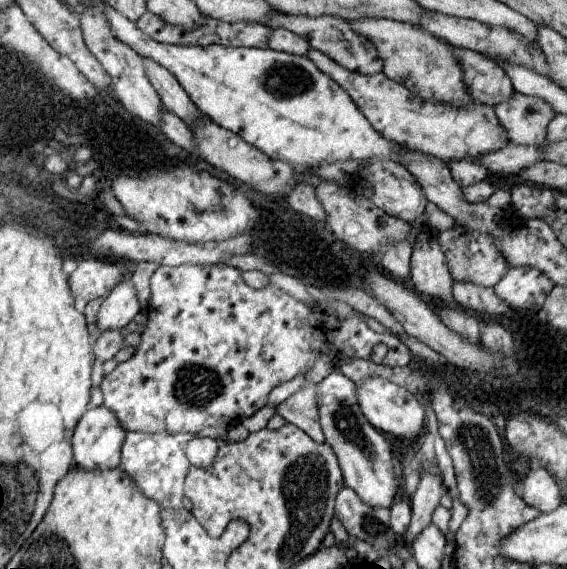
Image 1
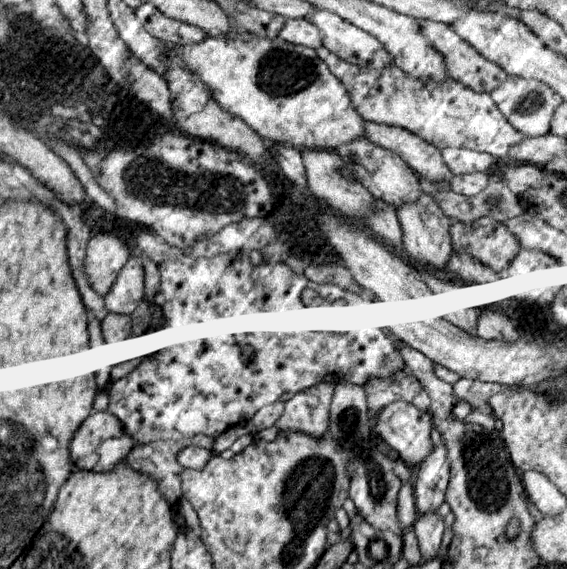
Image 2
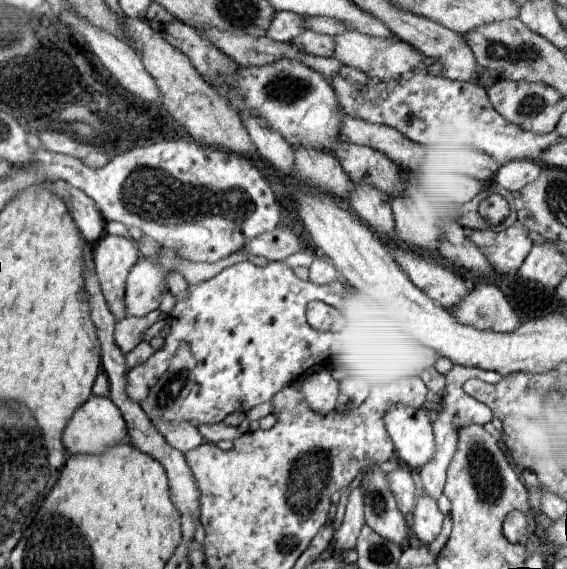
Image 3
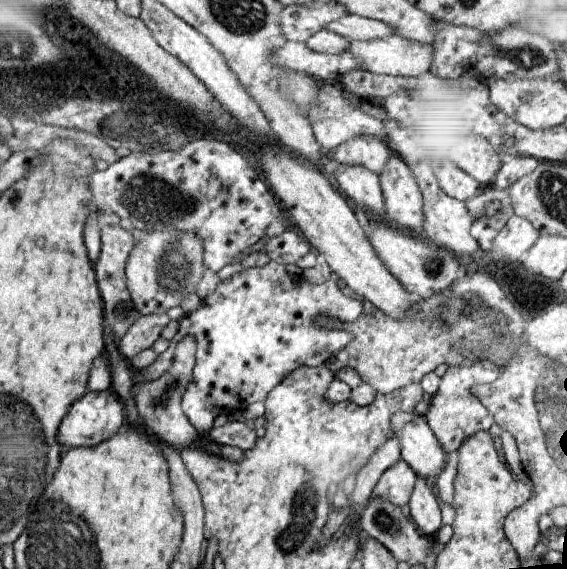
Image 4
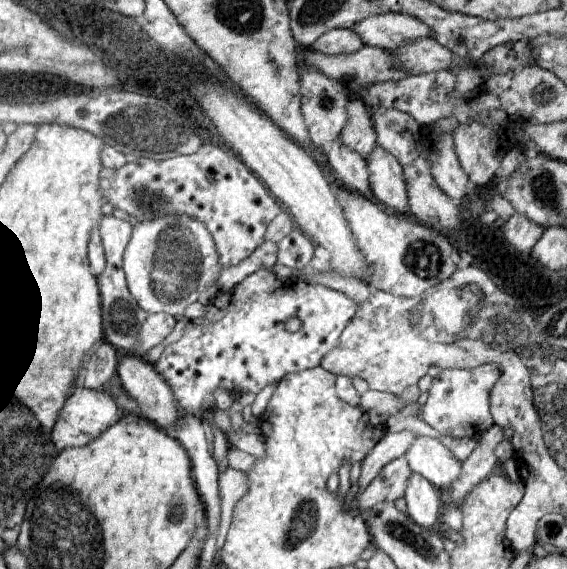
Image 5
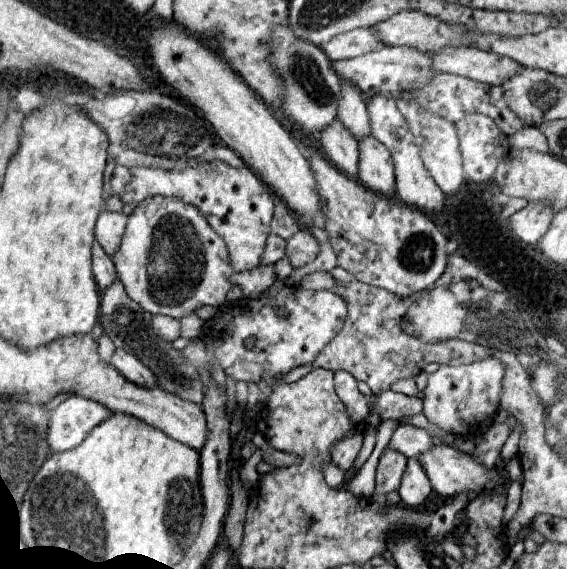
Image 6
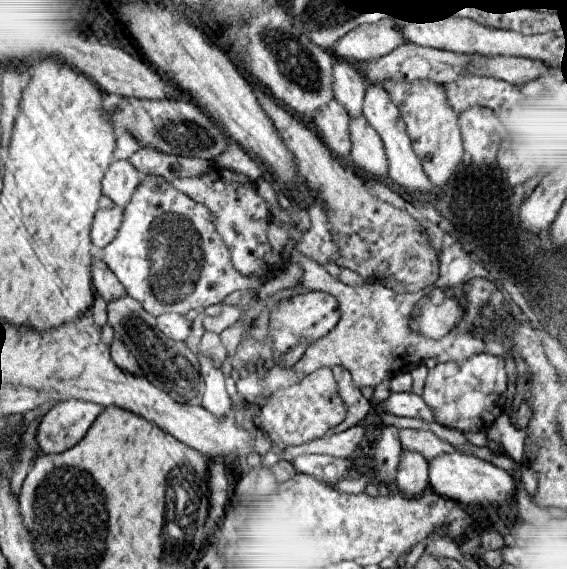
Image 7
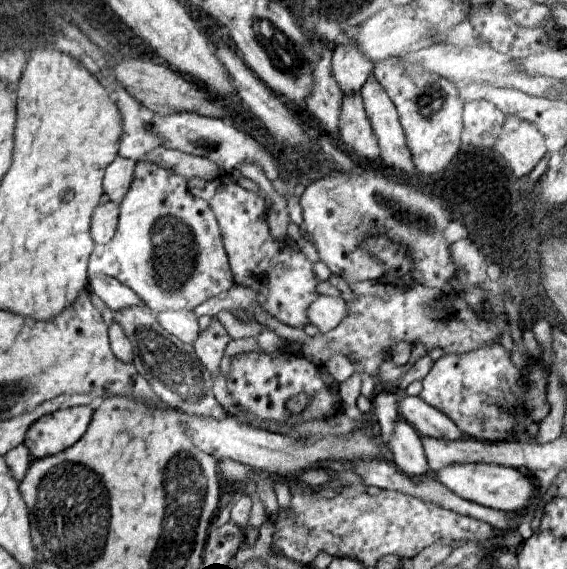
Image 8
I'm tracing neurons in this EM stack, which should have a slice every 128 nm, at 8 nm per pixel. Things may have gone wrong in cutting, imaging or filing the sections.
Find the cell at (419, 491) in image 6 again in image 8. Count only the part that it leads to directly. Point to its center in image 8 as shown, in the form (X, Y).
(407, 452)

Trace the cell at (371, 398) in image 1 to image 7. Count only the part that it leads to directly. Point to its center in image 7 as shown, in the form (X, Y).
(464, 479)

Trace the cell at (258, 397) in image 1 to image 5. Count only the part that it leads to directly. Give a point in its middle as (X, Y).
(242, 344)

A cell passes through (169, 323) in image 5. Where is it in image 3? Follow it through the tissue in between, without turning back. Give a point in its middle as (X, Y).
(128, 334)

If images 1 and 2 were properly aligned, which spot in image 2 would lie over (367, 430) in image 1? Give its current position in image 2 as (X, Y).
(369, 438)

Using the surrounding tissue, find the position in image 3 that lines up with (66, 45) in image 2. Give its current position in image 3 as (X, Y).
(68, 54)

